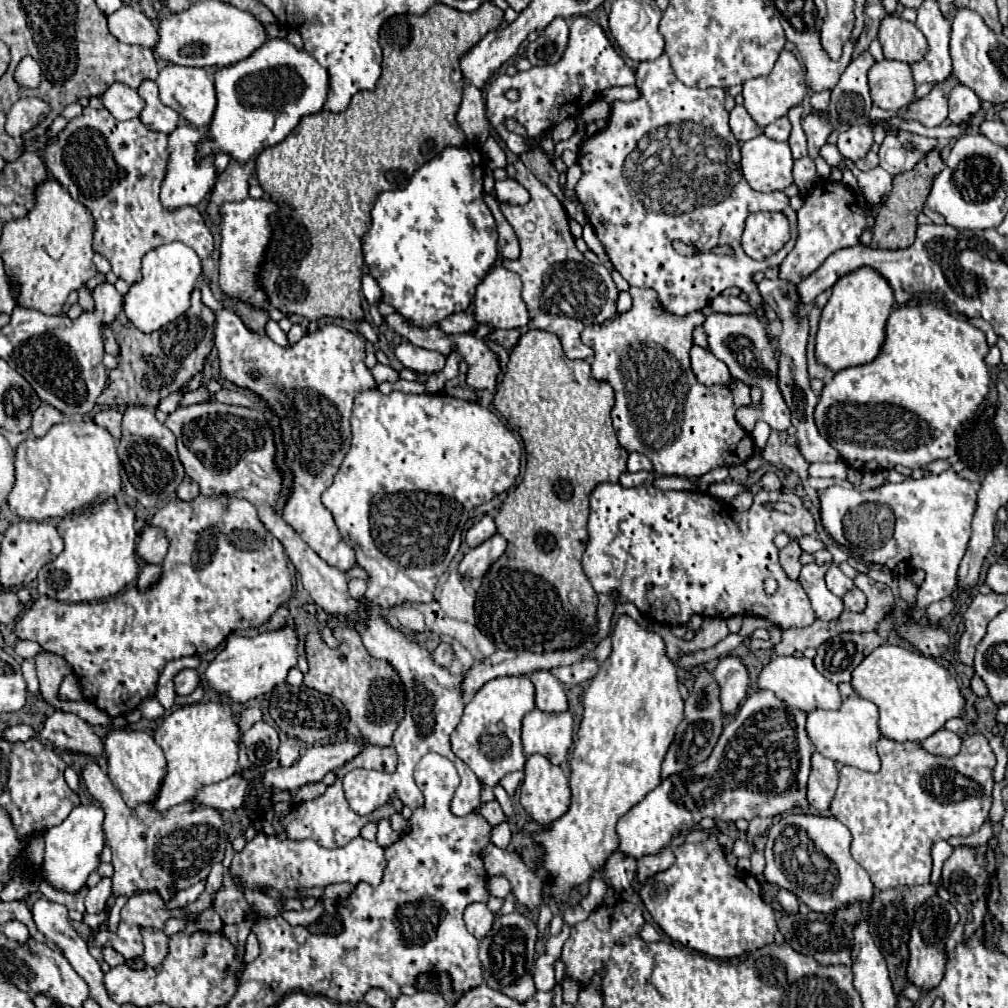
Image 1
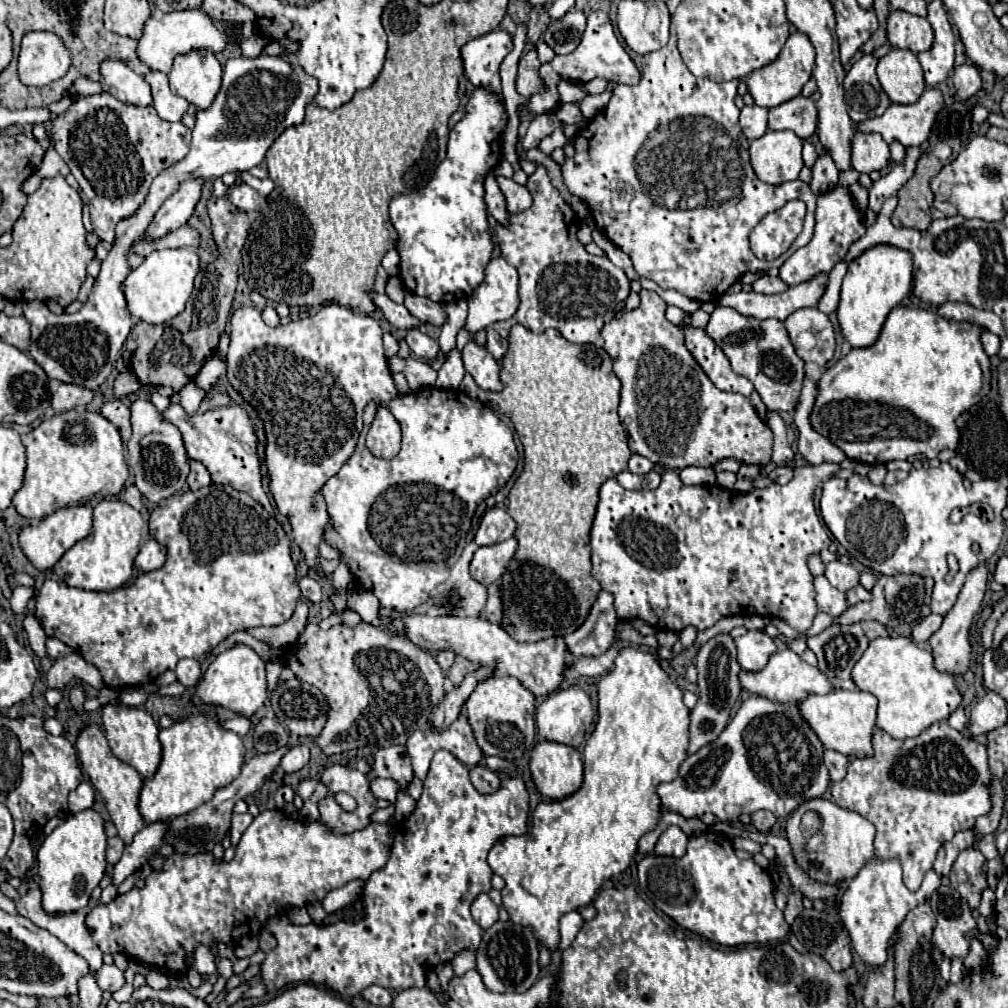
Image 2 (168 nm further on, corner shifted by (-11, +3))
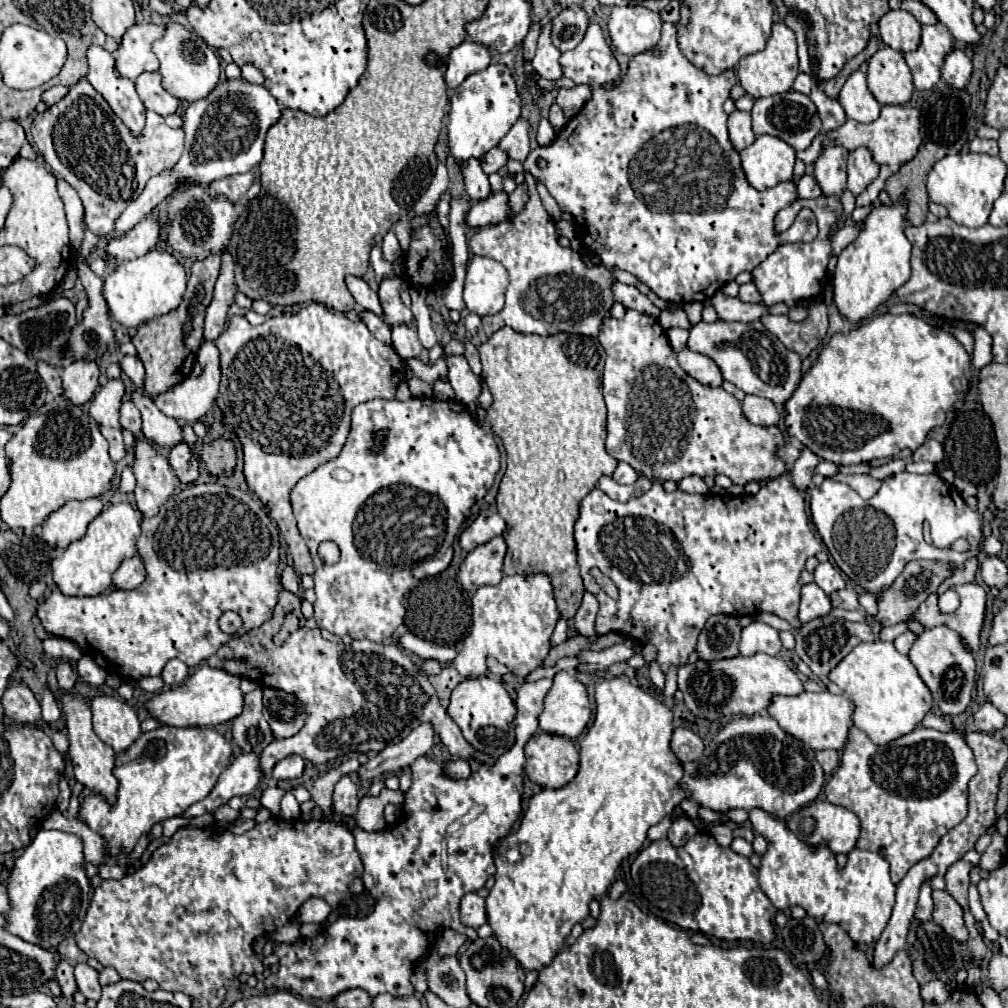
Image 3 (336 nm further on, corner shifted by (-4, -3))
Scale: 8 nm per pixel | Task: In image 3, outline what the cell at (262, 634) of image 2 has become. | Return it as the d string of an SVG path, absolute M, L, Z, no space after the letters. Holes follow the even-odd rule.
M289 613L285 616L285 622L283 622L283 626L281 626L281 630L275 634L275 638L273 638L273 642L275 644L283 644L285 642L285 638L289 636L293 631L299 628L299 620L297 620L297 616L293 613Z

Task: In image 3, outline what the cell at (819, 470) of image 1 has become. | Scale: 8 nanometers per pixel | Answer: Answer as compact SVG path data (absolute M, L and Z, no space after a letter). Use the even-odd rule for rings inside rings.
M785 474L767 480L755 496L741 494L741 498L685 494L681 490L667 494L659 482L653 482L649 492L623 504L595 488L579 502L575 542L583 584L599 600L595 632L617 632L637 644L653 644L657 648L657 664L663 672L687 662L689 654L695 650L703 624L709 616L719 612L733 616L773 612L785 618L793 628L799 628L799 574L805 568L805 560L823 548L807 518L803 496ZM593 566L613 580L619 590L617 600L609 598L593 580L589 574Z

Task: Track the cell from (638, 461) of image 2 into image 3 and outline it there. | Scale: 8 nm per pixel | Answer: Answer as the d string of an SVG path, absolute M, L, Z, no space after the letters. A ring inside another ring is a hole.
M619 462L617 470L613 472L613 480L619 484L633 484L637 480L637 472L627 464L627 462Z

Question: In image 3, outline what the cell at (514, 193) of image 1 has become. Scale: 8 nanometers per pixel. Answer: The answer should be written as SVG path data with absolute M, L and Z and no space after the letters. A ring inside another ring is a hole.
M499 192L499 194L489 196L487 200L475 202L465 216L465 224L467 228L485 228L485 226L499 224L507 218L509 218L507 194Z

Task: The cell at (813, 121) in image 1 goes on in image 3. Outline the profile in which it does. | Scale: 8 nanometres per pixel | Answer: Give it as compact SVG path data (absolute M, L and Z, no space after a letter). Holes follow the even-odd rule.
M805 174L799 182L797 182L797 196L799 198L819 198L821 196L821 188L817 186L815 178Z

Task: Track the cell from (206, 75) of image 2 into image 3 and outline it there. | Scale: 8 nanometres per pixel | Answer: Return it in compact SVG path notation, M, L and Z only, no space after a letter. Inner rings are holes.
M167 22L165 34L155 40L153 52L159 58L159 72L163 78L163 88L177 96L179 100L195 102L205 98L219 82L219 58L215 56L213 48L207 46L207 42L197 36L195 32L187 30L179 22Z

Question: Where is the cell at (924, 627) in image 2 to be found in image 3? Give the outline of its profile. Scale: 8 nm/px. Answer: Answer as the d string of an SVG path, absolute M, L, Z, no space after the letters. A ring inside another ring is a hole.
M905 632L905 634L897 636L893 644L895 644L895 648L897 648L901 654L907 654L907 652L911 650L911 644L915 642L915 638L917 638L917 636L915 636L913 632Z

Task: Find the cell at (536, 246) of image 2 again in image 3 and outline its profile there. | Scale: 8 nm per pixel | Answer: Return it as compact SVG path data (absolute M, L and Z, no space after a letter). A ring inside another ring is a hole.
M525 174L529 186L529 202L521 214L511 220L503 220L495 226L481 228L471 238L471 252L501 262L509 272L507 300L501 312L495 316L483 316L481 324L487 336L505 324L521 334L587 334L597 338L603 318L613 306L613 274L603 266L587 268L581 256L571 248L557 244L555 222L543 208L535 190L535 180Z

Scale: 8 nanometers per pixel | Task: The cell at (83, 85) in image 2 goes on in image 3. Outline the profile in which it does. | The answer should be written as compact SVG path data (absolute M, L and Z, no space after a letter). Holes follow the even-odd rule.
M53 86L53 88L47 88L47 90L43 92L41 100L43 100L47 106L53 106L53 104L59 102L67 92L69 92L67 86Z

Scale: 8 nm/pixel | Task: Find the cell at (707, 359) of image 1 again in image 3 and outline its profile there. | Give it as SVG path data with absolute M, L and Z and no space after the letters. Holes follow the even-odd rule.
M687 348L681 350L679 352L679 366L691 378L695 378L697 382L701 382L705 386L721 386L721 382L723 382L719 366L711 358L703 356L699 352L691 352Z

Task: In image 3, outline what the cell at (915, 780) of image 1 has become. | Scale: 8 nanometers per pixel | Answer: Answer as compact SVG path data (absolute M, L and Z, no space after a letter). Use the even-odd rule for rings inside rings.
M853 726L843 748L841 766L825 784L825 796L831 804L845 806L857 814L861 820L857 846L881 854L891 864L891 880L897 884L913 864L933 852L945 832L949 832L967 816L967 782L971 776L975 776L975 772L977 764L973 752L957 732L939 732L919 726L891 744L877 746L867 738L865 732Z

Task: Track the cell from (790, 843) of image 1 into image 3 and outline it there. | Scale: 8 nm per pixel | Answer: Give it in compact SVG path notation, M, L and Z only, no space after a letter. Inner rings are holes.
M813 802L799 812L791 814L787 818L787 826L805 838L809 844L827 844L835 854L849 854L859 838L861 826L859 818L837 804L831 802ZM805 820L813 820L815 830L809 834L803 834Z

